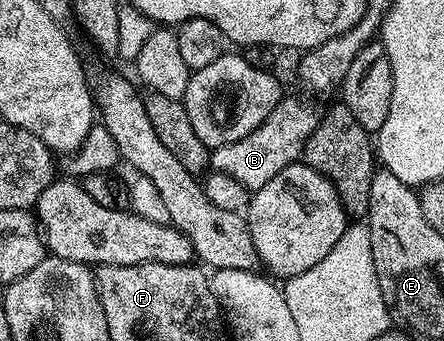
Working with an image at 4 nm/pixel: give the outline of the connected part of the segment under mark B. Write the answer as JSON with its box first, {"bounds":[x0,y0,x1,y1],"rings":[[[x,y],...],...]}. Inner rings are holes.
{"bounds":[210,95,319,191],"rings":[[[290,95],[278,101],[272,113],[251,134],[234,143],[224,144],[210,155],[210,169],[231,175],[248,191],[264,187],[273,175],[295,164],[302,155],[308,135],[318,126],[319,112],[308,103]]]}

